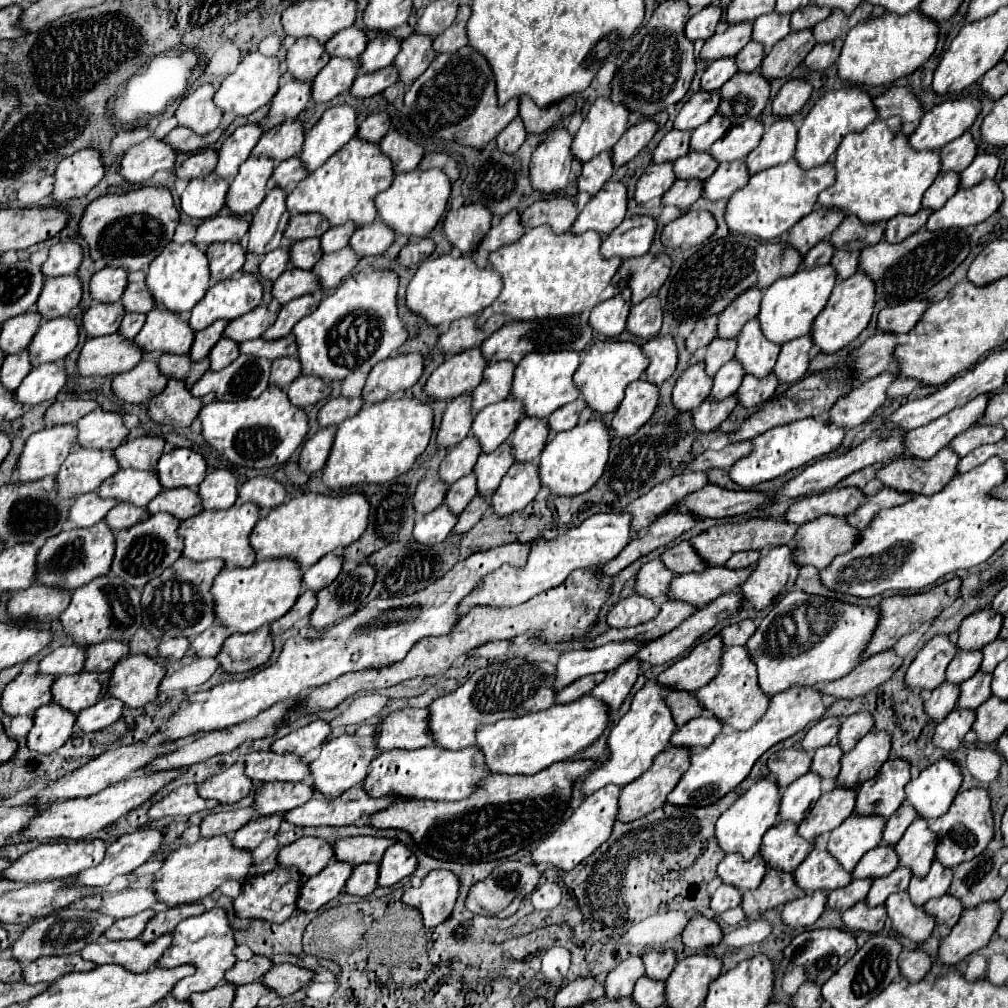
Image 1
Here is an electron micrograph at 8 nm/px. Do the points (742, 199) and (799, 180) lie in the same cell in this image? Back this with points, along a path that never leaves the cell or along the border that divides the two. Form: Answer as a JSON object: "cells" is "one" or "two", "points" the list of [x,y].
{"cells":"one","points":[[787,184]]}

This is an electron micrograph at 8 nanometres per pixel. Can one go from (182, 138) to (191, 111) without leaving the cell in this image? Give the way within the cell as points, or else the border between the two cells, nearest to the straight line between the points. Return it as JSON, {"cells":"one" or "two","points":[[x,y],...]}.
{"cells":"two","points":[[179,126],[187,127],[188,129],[191,129],[194,133],[197,133],[201,136],[212,134],[218,128]]}

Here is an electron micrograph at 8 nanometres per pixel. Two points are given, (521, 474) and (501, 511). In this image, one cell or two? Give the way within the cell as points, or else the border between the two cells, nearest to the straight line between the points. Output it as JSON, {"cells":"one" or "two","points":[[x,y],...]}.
{"cells":"one","points":[[509,493]]}

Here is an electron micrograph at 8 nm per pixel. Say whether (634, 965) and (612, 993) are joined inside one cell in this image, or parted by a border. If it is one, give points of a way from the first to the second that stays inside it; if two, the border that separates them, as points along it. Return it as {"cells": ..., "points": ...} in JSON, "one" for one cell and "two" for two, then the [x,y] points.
{"cells":"one","points":[[612,992]]}

